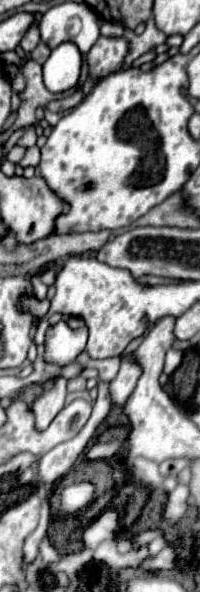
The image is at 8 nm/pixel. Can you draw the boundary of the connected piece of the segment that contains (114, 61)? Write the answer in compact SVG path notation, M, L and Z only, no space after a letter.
M99 37L97 43L91 47L91 51L87 53L87 61L89 61L89 73L93 75L93 79L101 79L109 73L119 71L123 59L127 55L127 41L123 37Z

